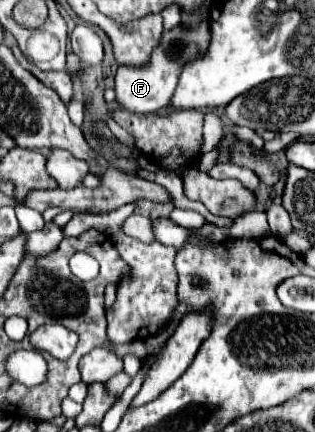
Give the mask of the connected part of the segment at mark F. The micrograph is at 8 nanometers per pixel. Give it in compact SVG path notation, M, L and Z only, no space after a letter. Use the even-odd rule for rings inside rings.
M201 23L193 29L177 25L169 31L163 31L159 45L151 51L149 61L141 67L129 67L129 65L121 65L117 69L115 75L115 93L117 93L117 101L123 109L129 109L133 113L141 113L141 115L149 115L149 113L161 113L167 109L167 105L171 103L171 97L177 89L179 83L179 75L181 69L185 67L185 63L195 61L197 57L201 57L205 53L205 49L209 47L209 25Z

